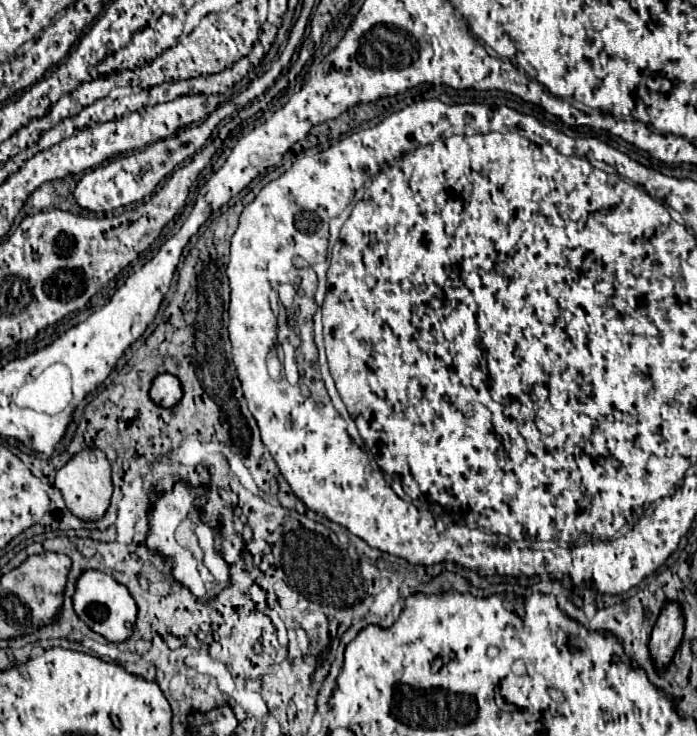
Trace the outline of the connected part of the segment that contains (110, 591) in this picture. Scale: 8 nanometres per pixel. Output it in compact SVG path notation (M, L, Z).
M87 569L75 583L75 593L73 593L73 609L77 617L91 627L95 633L103 635L107 641L121 643L131 637L133 627L135 627L135 617L137 617L137 605L129 591L119 585L111 575L101 573L97 569Z

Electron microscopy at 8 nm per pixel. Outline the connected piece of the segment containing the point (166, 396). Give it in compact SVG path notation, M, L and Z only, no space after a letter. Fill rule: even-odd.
M169 373L157 375L151 385L151 391L149 391L149 397L153 399L153 403L157 403L161 407L173 407L181 399L181 395L183 395L183 391L181 391L179 379Z

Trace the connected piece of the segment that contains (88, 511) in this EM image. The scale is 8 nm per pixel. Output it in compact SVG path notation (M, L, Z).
M85 447L79 453L75 453L59 471L55 477L55 487L61 491L67 509L85 521L99 519L105 509L109 507L109 499L113 493L111 485L111 465L105 457L105 453L97 447Z

